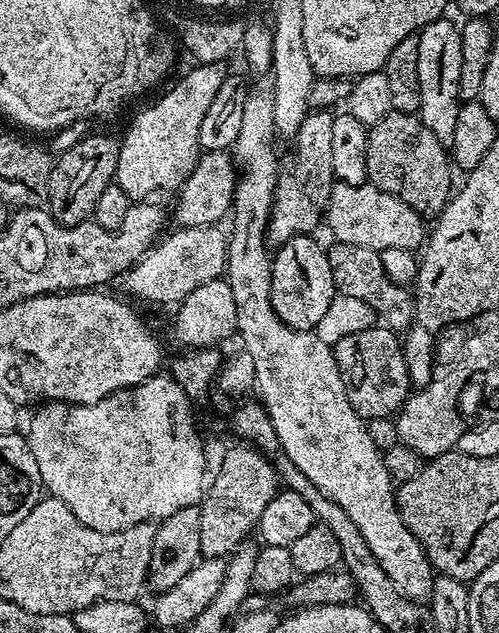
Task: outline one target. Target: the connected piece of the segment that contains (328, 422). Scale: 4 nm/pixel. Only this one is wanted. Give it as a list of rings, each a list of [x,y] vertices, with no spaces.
[[[251,88],[246,94],[246,102],[244,103],[244,119],[240,119],[240,135],[236,139],[232,150],[233,163],[237,169],[237,185],[234,189],[234,200],[232,208],[232,219],[234,217],[234,234],[231,232],[228,237],[228,248],[226,251],[226,271],[224,280],[232,287],[232,295],[236,298],[236,319],[238,320],[237,336],[242,337],[241,348],[248,355],[252,355],[252,367],[254,368],[254,383],[256,393],[259,393],[260,403],[265,407],[266,413],[270,416],[272,427],[278,436],[278,444],[281,452],[301,473],[312,482],[315,487],[321,491],[328,499],[332,499],[342,508],[344,515],[348,515],[348,519],[352,519],[352,523],[356,523],[356,531],[360,531],[360,535],[364,537],[364,543],[368,545],[368,551],[372,551],[372,555],[376,559],[376,563],[380,563],[380,567],[384,569],[384,575],[388,575],[388,579],[392,579],[392,583],[396,583],[396,587],[401,591],[403,597],[411,597],[413,601],[422,601],[429,598],[436,570],[430,564],[426,557],[424,547],[416,539],[416,535],[412,535],[412,531],[408,531],[408,527],[404,523],[404,519],[398,510],[396,500],[396,485],[390,479],[390,472],[387,471],[385,463],[382,461],[382,453],[376,447],[376,443],[370,438],[370,430],[367,422],[352,407],[352,403],[348,403],[348,395],[344,391],[344,383],[342,376],[338,370],[338,364],[334,358],[334,351],[331,346],[326,345],[318,338],[317,332],[307,331],[304,329],[293,329],[288,327],[280,319],[280,315],[276,315],[276,311],[272,307],[272,253],[266,250],[268,246],[268,226],[270,223],[270,208],[274,206],[274,189],[278,186],[278,175],[280,172],[280,164],[278,165],[278,157],[274,154],[274,137],[276,138],[276,130],[274,127],[274,95],[269,88],[254,89]]]

